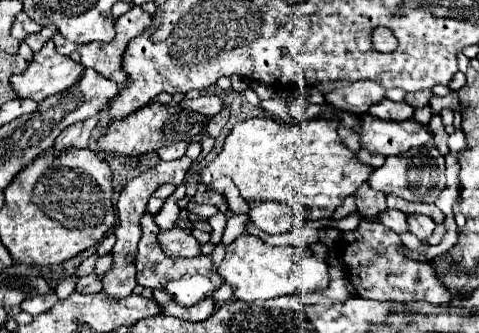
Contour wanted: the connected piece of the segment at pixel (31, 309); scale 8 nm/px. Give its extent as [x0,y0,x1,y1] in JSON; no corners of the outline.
[20,291,58,317]

